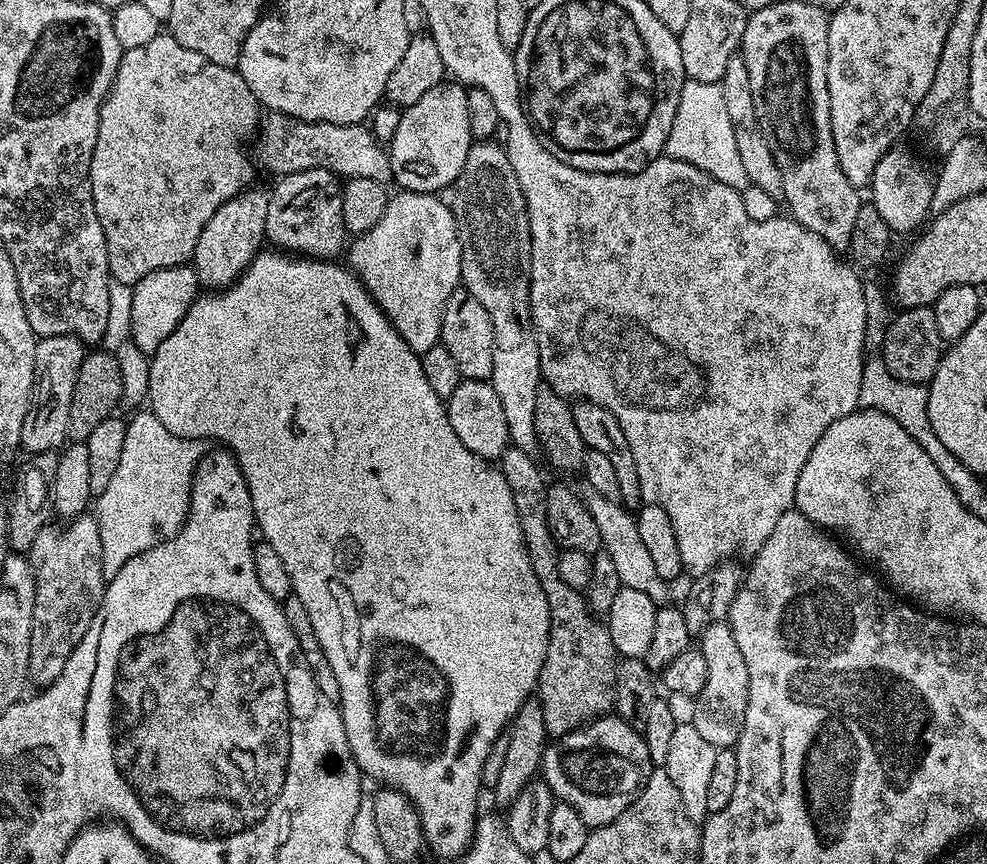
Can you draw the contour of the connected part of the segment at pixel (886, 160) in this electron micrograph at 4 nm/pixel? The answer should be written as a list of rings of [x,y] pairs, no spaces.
[[[897,146],[880,159],[874,170],[870,203],[878,210],[878,214],[882,214],[886,226],[890,226],[893,234],[915,233],[929,219],[935,189],[933,173],[924,169],[923,162],[914,153],[907,152],[903,146]]]

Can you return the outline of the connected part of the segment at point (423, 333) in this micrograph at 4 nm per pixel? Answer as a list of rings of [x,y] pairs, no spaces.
[[[403,190],[389,195],[386,214],[378,226],[366,230],[347,245],[347,267],[362,282],[362,286],[374,298],[374,302],[386,314],[386,318],[402,334],[402,342],[418,354],[430,350],[430,346],[440,343],[442,314],[450,294],[461,287],[460,278],[460,243],[456,219],[451,207],[440,201],[439,195],[430,192],[405,192]]]

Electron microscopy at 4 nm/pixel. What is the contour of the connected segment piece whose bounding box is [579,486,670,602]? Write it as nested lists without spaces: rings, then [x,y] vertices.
[[[584,486],[579,489],[580,499],[590,510],[590,518],[594,518],[594,526],[598,526],[601,549],[610,554],[614,566],[618,570],[618,578],[623,587],[645,591],[655,602],[664,602],[668,596],[669,581],[663,580],[654,570],[654,561],[646,551],[642,537],[638,535],[638,522],[635,515],[625,508],[620,500],[611,500],[598,494],[597,490]]]

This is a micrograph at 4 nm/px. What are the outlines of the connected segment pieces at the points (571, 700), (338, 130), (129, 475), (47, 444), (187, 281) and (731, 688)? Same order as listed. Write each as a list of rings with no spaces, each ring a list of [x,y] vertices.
[[[510,446],[501,454],[498,467],[510,485],[530,566],[534,566],[534,578],[538,578],[550,610],[552,625],[548,631],[548,653],[540,671],[538,699],[549,737],[559,738],[613,711],[618,655],[607,627],[601,621],[600,624],[596,621],[599,619],[589,608],[585,593],[562,582],[562,574],[558,572],[561,549],[548,525],[548,484],[539,466],[532,460],[535,460],[533,453]]]
[[[269,111],[258,129],[255,159],[277,177],[298,174],[298,170],[330,170],[337,178],[374,178],[381,182],[393,179],[388,148],[371,127],[364,124],[310,122]]]
[[[140,410],[136,413],[138,414],[133,420],[129,419],[127,421],[126,442],[122,446],[122,459],[118,462],[118,471],[115,472],[114,478],[110,478],[106,490],[102,490],[102,494],[95,501],[94,515],[98,522],[98,534],[102,538],[102,570],[104,571],[105,581],[114,579],[118,574],[118,570],[122,570],[122,566],[126,566],[126,562],[130,562],[130,558],[141,555],[146,548],[159,548],[160,543],[164,540],[173,539],[176,533],[183,529],[184,520],[188,517],[188,499],[192,493],[192,479],[196,473],[198,462],[204,457],[206,451],[205,441],[187,440],[178,434],[170,434],[170,430],[166,430],[166,426],[162,426],[162,422],[158,422],[158,418],[151,410]]]
[[[41,336],[34,354],[32,408],[22,425],[20,448],[28,454],[56,452],[65,447],[70,422],[70,394],[74,394],[74,378],[82,366],[86,345],[77,336]]]
[[[187,264],[151,271],[133,285],[132,292],[130,340],[144,355],[150,356],[177,329],[199,295],[200,287],[195,269]]]
[[[727,622],[706,626],[706,630],[699,633],[698,647],[702,658],[706,658],[706,686],[702,686],[695,697],[692,725],[717,750],[735,749],[736,743],[740,741],[742,726],[746,722],[746,706],[750,694],[750,674],[746,674],[742,650],[738,650],[738,641]]]

